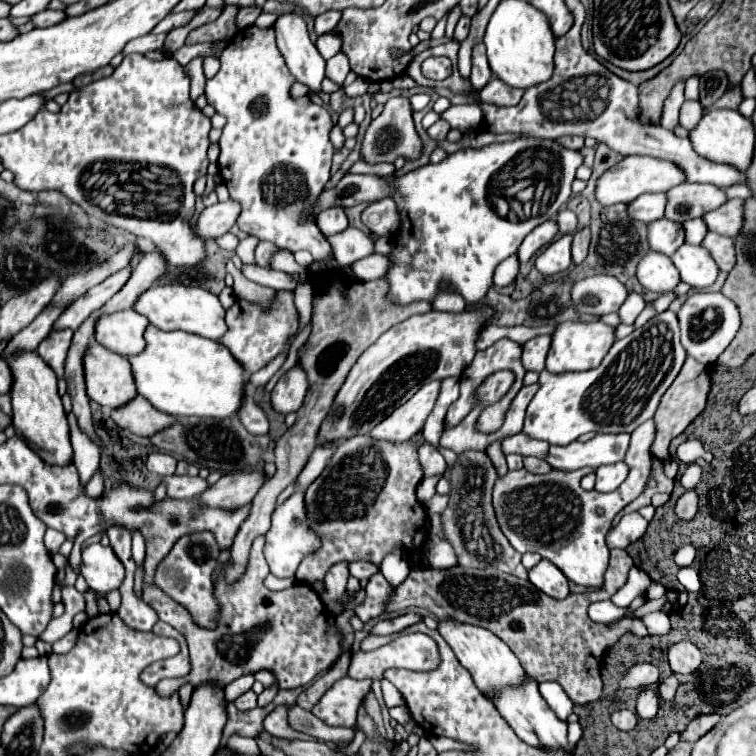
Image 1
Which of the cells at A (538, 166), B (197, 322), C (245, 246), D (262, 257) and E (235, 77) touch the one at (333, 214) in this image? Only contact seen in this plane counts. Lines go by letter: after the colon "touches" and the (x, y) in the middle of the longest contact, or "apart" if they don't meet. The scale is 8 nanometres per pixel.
A: touches (327, 208)
B: apart
C: apart
D: apart
E: touches (319, 230)

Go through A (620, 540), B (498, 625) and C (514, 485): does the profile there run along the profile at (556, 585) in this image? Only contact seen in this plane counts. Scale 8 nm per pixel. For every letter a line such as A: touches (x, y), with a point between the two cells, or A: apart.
A: apart
B: touches (546, 593)
C: touches (557, 567)

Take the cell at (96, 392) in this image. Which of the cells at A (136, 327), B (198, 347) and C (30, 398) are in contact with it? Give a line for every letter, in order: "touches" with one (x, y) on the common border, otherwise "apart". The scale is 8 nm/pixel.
A: touches (109, 348)
B: touches (131, 375)
C: apart

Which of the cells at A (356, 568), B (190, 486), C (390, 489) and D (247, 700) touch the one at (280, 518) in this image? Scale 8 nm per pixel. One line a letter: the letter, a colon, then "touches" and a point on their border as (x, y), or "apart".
A: apart
B: apart
C: touches (314, 530)
D: apart

